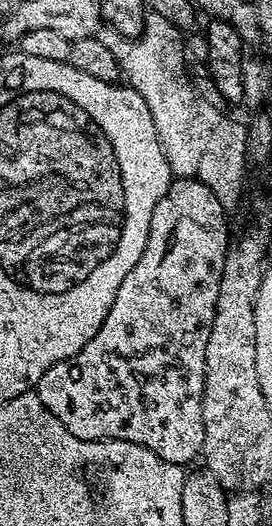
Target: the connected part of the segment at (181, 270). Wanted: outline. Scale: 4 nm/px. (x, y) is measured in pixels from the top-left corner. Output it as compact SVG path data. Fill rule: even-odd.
M177 178L169 186L169 193L163 198L159 198L159 206L155 206L155 214L151 214L151 230L147 238L147 246L135 262L131 274L123 278L123 286L119 286L119 294L115 294L115 302L111 302L111 310L99 326L95 338L79 350L70 360L65 360L62 364L51 366L47 374L36 386L38 400L43 402L43 406L54 420L58 420L71 432L75 438L83 440L122 440L143 446L151 450L159 458L163 458L169 464L188 465L188 460L198 459L201 456L201 447L205 437L205 427L203 426L203 394L205 393L205 371L207 370L207 340L211 338L211 326L215 322L215 308L219 298L219 286L221 285L221 275L225 265L225 255L229 253L231 247L231 235L229 236L229 224L225 221L227 216L226 208L221 205L219 198L203 182L190 178Z

